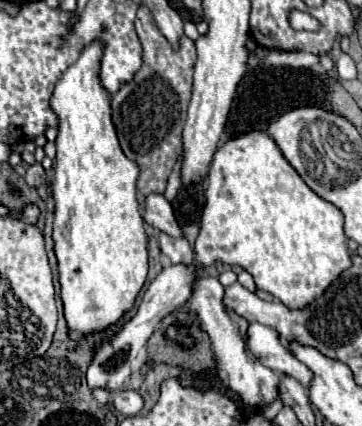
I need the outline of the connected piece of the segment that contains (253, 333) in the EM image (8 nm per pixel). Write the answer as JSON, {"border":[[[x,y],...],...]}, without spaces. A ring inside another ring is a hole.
{"border":[[[250,323],[248,325],[248,349],[276,373],[292,375],[304,387],[312,381],[312,373],[304,363],[300,363],[294,355],[288,355],[288,349],[280,343],[278,333],[272,327],[266,327],[262,323]]]}

